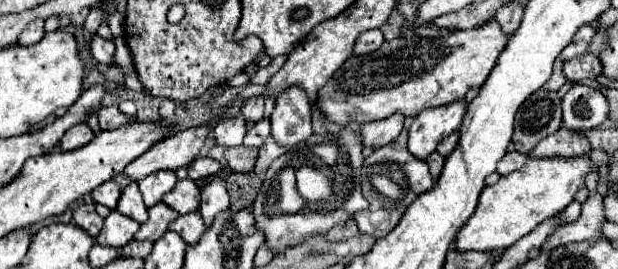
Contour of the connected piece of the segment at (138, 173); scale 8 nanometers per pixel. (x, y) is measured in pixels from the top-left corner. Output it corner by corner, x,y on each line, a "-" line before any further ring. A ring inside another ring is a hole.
202,124
202,126
186,128
186,130
172,134
170,138
154,144
146,154
142,154
142,158
130,162
130,166
126,166
126,170
124,170
124,174
130,180
138,182
152,172
176,170
180,166
194,162
196,156
200,154
200,148
206,140
208,130
210,130
210,126

